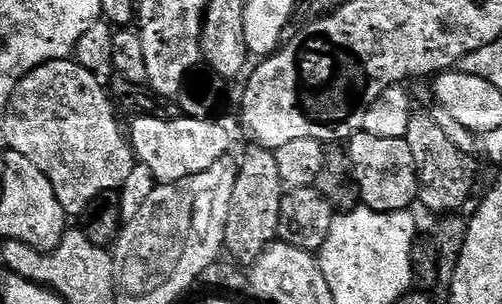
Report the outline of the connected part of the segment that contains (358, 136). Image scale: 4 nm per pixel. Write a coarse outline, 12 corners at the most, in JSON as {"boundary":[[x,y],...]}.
{"boundary":[[355,132],[350,171],[375,214],[415,203],[408,142]]}

